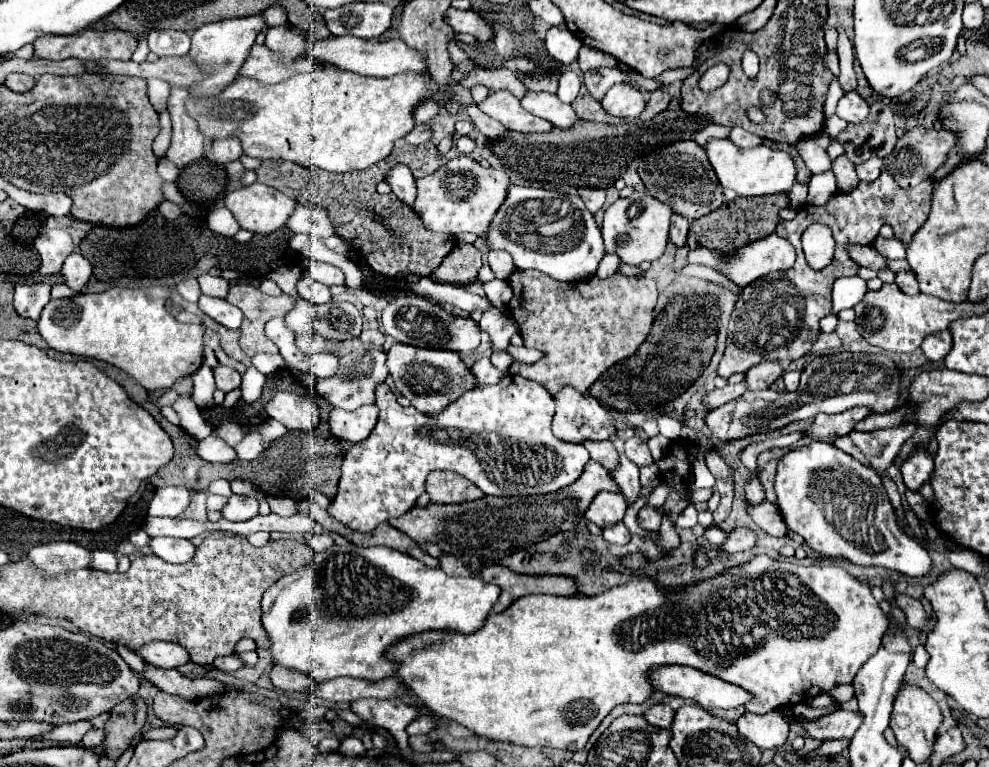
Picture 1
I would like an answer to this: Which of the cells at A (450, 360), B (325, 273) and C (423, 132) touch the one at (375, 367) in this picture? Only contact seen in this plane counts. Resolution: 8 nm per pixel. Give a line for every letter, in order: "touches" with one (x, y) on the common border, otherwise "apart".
A: touches (386, 363)
B: apart
C: apart

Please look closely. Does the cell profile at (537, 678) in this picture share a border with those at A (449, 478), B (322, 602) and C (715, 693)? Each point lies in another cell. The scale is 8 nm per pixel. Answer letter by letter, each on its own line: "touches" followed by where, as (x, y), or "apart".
A: apart
B: touches (430, 632)
C: touches (703, 672)

